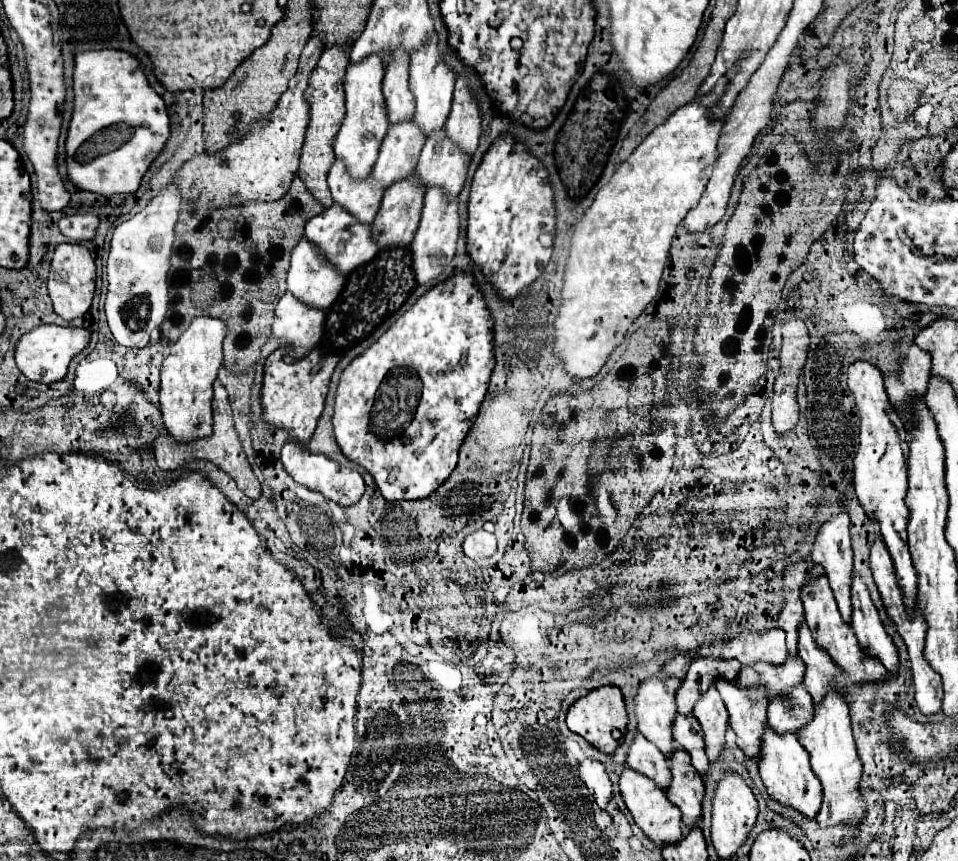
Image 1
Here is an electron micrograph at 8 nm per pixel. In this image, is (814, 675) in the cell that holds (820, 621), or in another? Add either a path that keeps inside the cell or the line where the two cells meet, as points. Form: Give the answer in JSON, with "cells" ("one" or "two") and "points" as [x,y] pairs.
{"cells":"two","points":[[804,621],[809,625],[817,646],[827,651],[827,654],[842,669],[845,675]]}

